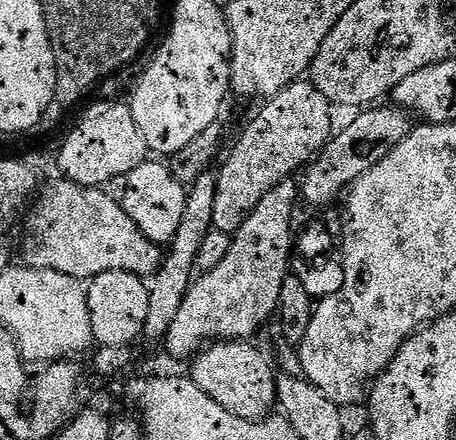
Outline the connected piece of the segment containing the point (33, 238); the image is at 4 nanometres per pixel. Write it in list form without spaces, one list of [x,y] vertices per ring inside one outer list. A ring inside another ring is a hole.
[[[58,179],[52,185],[42,186],[41,192],[34,198],[29,212],[21,225],[21,241],[25,251],[22,264],[29,268],[48,269],[61,272],[62,275],[80,279],[90,279],[105,271],[129,271],[144,279],[158,272],[161,264],[161,249],[145,239],[141,231],[125,215],[122,204],[114,201],[105,191],[93,185],[78,185],[66,179]]]

